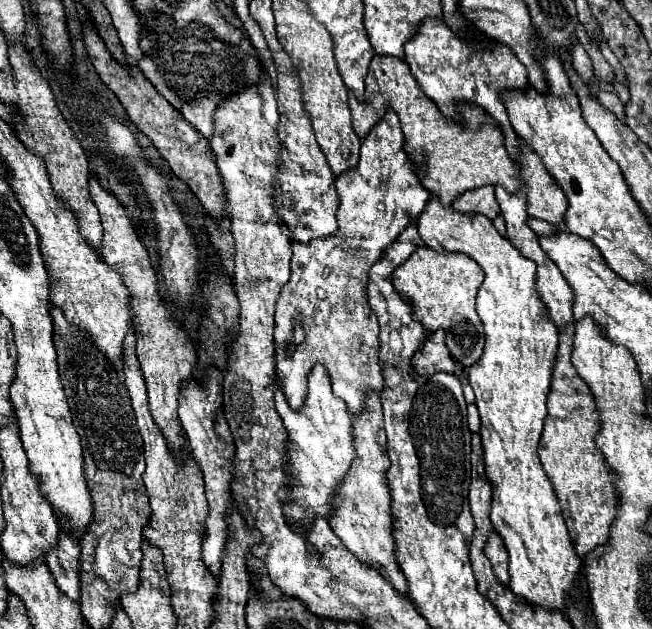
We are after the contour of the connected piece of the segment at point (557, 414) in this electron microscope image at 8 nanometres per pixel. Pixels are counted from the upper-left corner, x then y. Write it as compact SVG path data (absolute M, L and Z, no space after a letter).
M574 326L560 330L558 360L554 366L552 390L548 394L548 416L544 420L538 456L562 506L562 514L568 526L568 534L574 540L574 548L584 562L588 552L610 540L610 524L616 514L618 496L612 486L612 476L604 464L604 458L594 444L594 434L598 432L598 412L594 396L570 362L572 338Z

